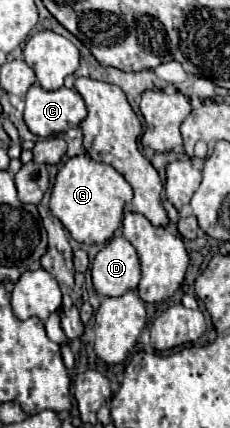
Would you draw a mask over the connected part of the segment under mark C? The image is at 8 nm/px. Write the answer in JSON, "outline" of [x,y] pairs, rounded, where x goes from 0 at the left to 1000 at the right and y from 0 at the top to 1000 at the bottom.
{"outline":[[[148,194],[113,217],[104,283],[165,320],[226,320],[339,297],[374,273],[365,231],[322,208],[200,213]]]}

